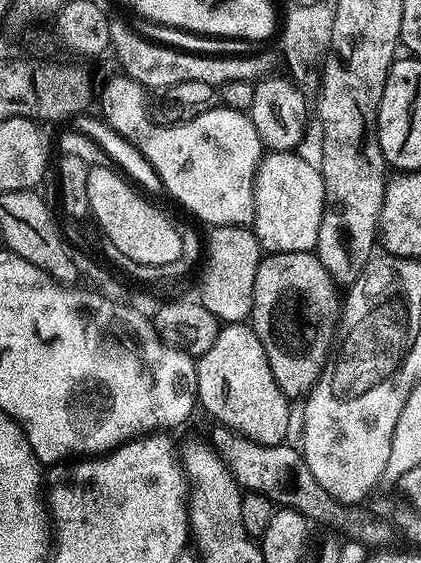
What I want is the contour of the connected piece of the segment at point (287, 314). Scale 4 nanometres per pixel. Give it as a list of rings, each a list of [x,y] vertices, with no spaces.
[[[287,251],[286,253],[265,253],[262,256],[259,267],[255,271],[251,324],[259,343],[263,343],[267,363],[271,363],[271,375],[275,375],[275,383],[281,388],[285,397],[304,398],[319,379],[335,345],[342,304],[338,288],[327,275],[323,265],[319,263],[316,252]]]

